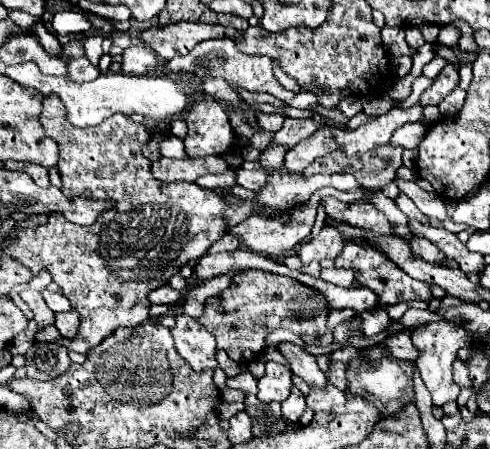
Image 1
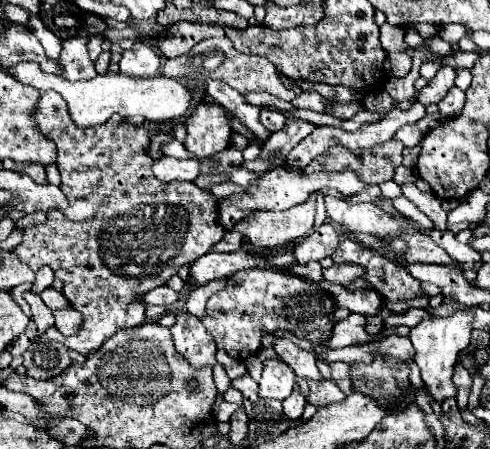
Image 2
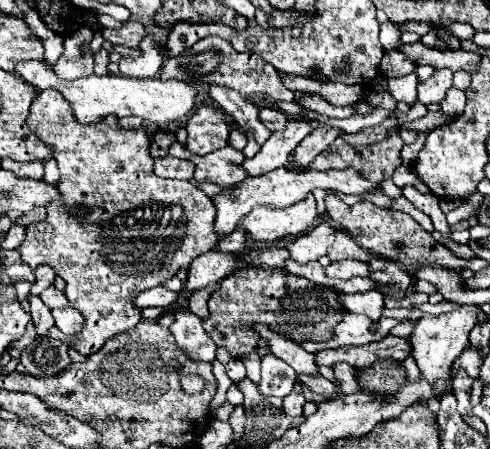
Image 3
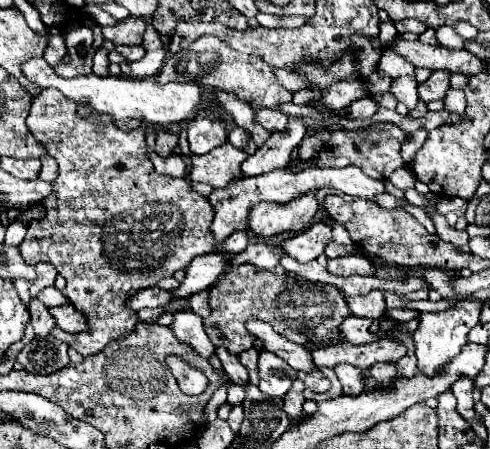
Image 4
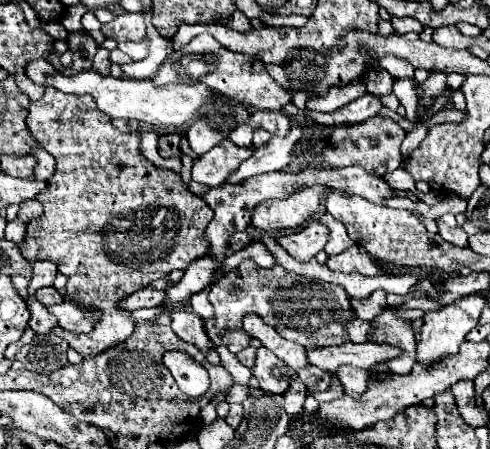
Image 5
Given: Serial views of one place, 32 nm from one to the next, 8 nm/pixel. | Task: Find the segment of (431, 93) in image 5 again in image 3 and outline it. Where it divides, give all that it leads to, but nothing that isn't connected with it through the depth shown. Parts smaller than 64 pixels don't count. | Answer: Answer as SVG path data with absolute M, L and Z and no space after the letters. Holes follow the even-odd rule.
M450 68L436 70L428 80L417 86L418 101L426 106L440 102L446 96L448 88L452 88L452 76L454 72Z

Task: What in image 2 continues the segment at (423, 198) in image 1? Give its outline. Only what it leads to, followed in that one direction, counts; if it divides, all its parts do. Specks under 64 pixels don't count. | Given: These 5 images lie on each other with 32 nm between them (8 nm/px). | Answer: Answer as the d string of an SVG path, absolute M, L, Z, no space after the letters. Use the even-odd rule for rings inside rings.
M402 184L402 194L406 198L410 198L420 212L424 212L438 230L446 230L446 210L442 208L442 200L436 194L430 192L422 192L416 184Z

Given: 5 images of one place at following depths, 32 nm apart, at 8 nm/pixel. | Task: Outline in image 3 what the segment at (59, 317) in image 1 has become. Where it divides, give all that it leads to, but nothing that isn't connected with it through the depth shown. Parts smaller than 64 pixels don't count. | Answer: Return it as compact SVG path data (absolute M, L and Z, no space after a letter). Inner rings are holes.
M66 306L66 308L60 308L60 310L52 310L52 314L54 314L56 328L66 335L78 334L82 330L82 326L84 326L82 314L72 306Z

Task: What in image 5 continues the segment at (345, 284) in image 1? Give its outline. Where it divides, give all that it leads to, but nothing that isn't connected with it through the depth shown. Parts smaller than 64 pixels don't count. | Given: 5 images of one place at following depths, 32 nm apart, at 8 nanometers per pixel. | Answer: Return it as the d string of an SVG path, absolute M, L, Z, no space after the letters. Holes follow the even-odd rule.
M354 244L352 248L348 248L346 252L334 256L334 258L328 258L326 266L334 272L342 272L342 274L358 272L364 276L376 276L380 270L380 264L358 244Z

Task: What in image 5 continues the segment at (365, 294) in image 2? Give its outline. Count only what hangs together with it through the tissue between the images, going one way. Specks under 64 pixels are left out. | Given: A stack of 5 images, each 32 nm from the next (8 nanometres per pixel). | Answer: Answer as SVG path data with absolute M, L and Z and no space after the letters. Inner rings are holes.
M376 290L366 300L352 300L352 310L362 320L374 320L386 308L386 292Z

